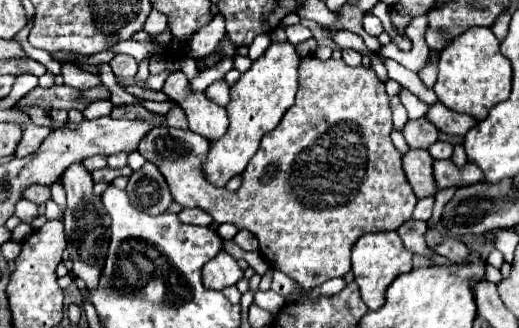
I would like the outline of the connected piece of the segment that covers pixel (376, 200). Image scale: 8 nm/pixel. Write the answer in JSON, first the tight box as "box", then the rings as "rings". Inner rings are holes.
{"box":[138,58,418,292],"rings":[[[302,58],[298,66],[298,94],[294,106],[282,116],[276,130],[268,132],[258,152],[248,162],[242,174],[242,186],[236,192],[212,186],[204,178],[200,166],[208,156],[210,142],[192,130],[178,130],[170,126],[152,128],[138,144],[138,152],[158,166],[164,174],[174,202],[182,208],[202,208],[216,224],[230,222],[238,230],[246,228],[260,242],[260,254],[268,264],[286,276],[298,280],[300,292],[320,286],[326,280],[342,278],[350,268],[350,248],[366,232],[396,230],[408,218],[418,202],[406,174],[402,170],[400,152],[390,140],[392,112],[388,94],[372,68],[348,66],[344,60],[316,60]],[[318,200],[336,200],[338,206],[318,208]]]}

